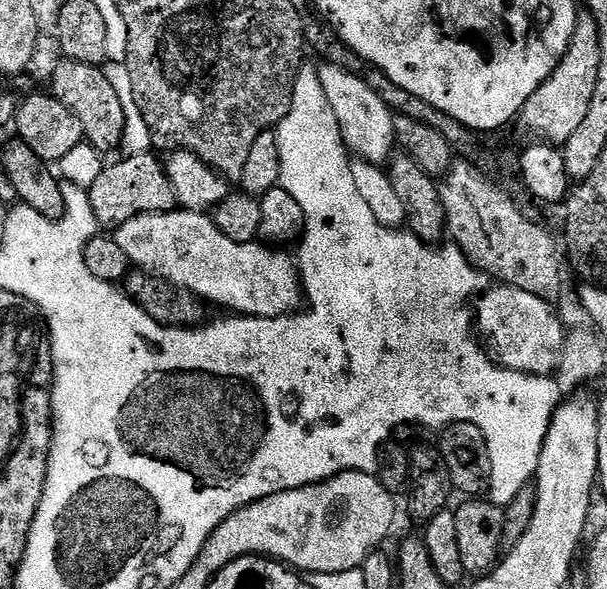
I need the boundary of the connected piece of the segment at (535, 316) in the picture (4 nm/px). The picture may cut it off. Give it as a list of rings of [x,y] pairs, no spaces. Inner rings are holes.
[[[508,284],[488,287],[487,291],[478,297],[477,335],[492,360],[501,368],[514,372],[524,372],[530,376],[551,376],[558,369],[561,358],[561,346],[565,335],[565,327],[555,317],[550,303],[542,300],[537,294],[529,294],[529,290],[517,290]]]

